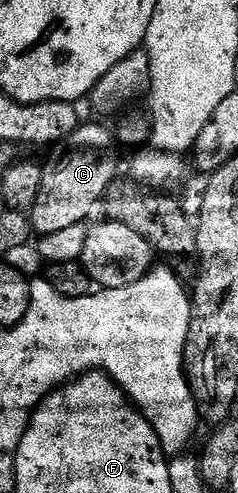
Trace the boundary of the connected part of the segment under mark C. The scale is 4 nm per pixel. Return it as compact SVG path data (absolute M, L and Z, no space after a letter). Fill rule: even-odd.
M84 122L51 149L52 161L43 165L42 190L30 209L33 233L45 236L84 224L87 216L97 211L107 187L118 176L116 148L118 141L111 127Z

